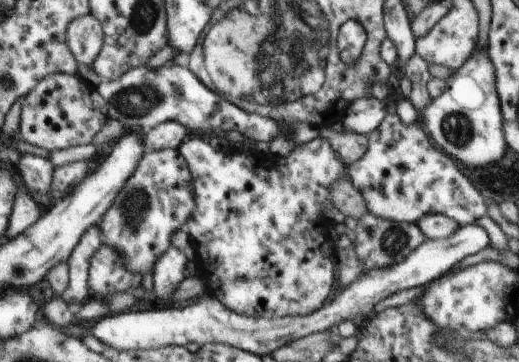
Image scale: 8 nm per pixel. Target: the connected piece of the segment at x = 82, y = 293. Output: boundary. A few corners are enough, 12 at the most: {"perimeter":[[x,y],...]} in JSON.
{"perimeter":[[100,224],[90,227],[69,258],[62,294],[76,307],[89,299],[89,272],[104,244]]}

